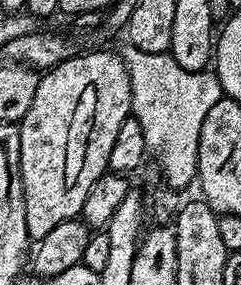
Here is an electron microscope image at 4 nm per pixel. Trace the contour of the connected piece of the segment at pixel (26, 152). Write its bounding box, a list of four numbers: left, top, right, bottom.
[19,52,132,242]

